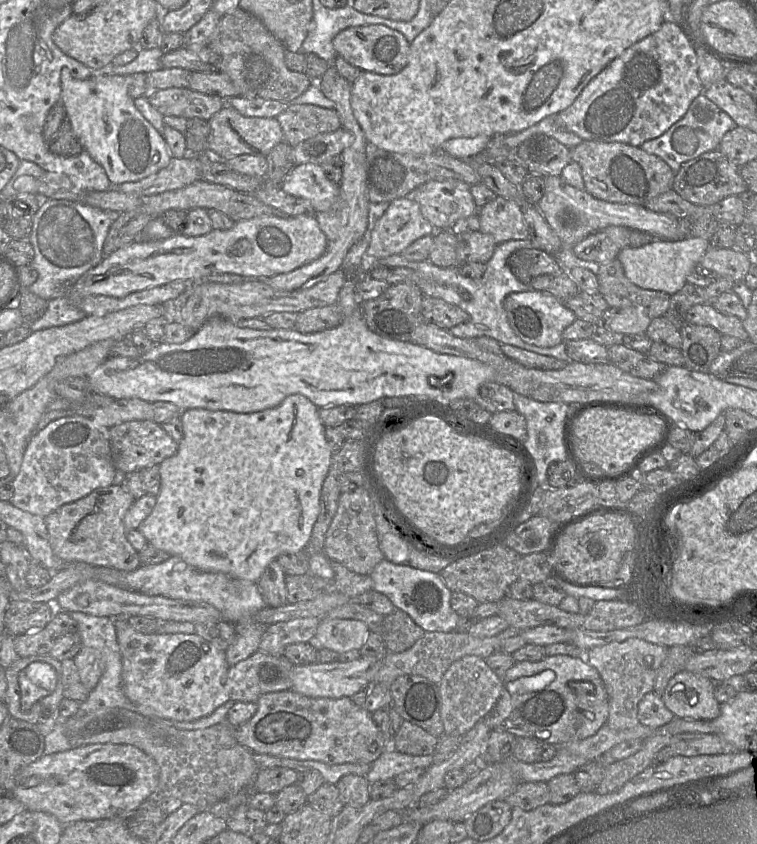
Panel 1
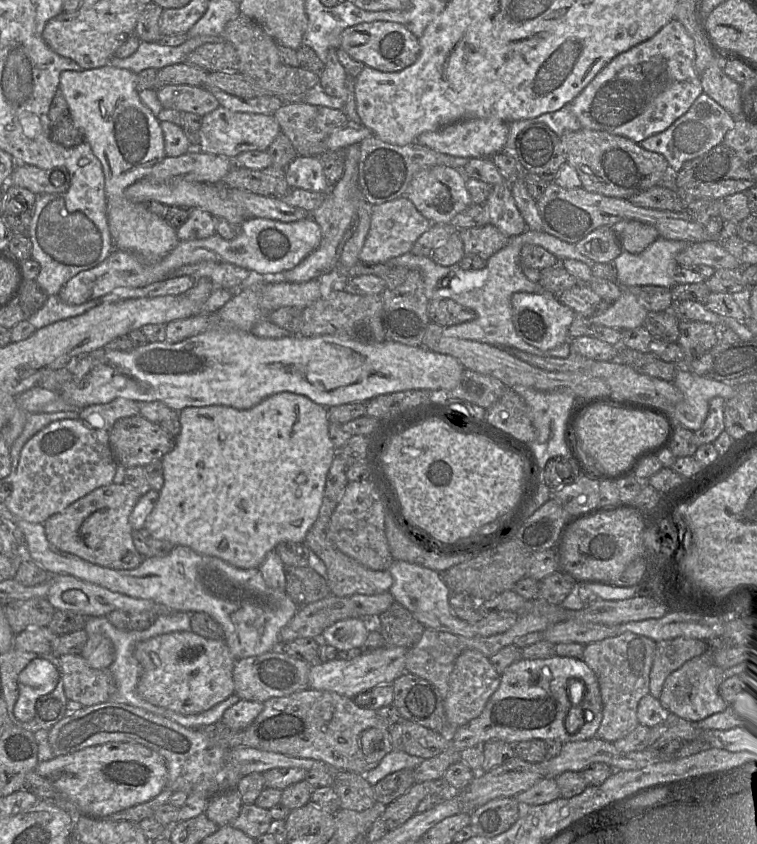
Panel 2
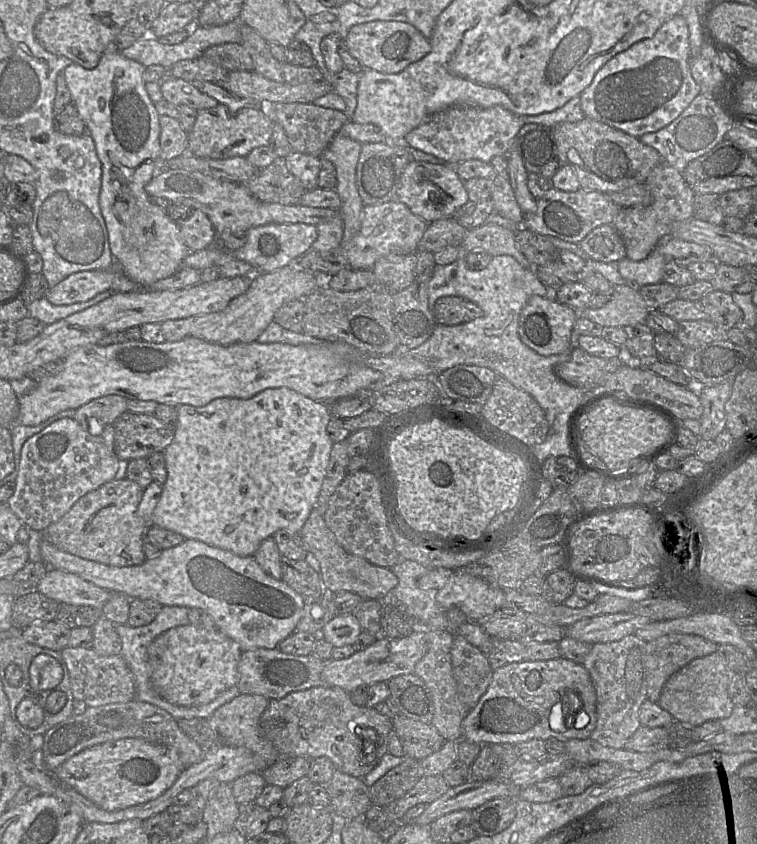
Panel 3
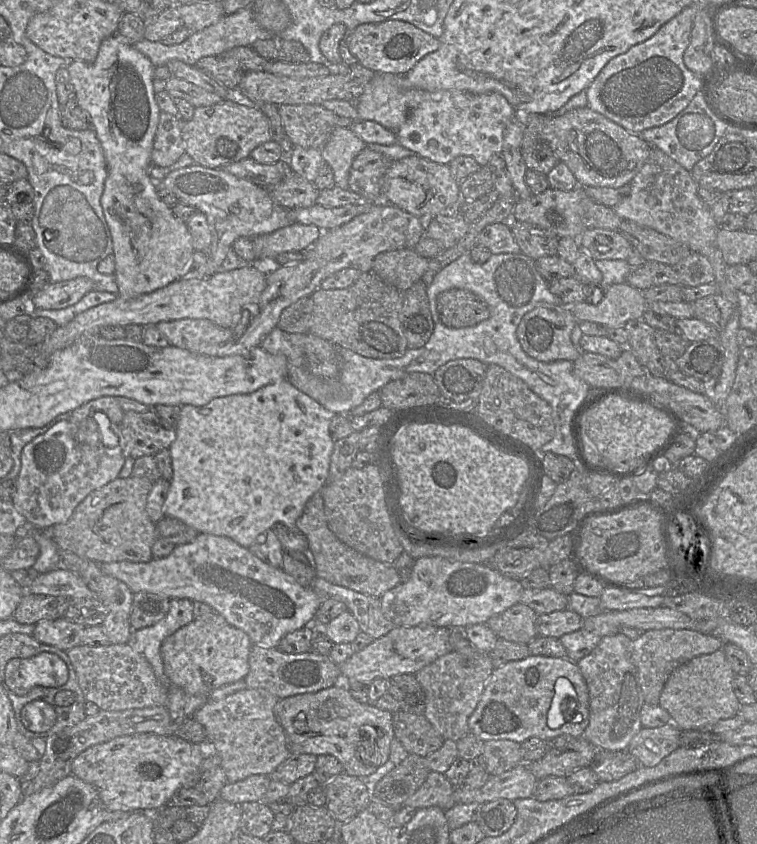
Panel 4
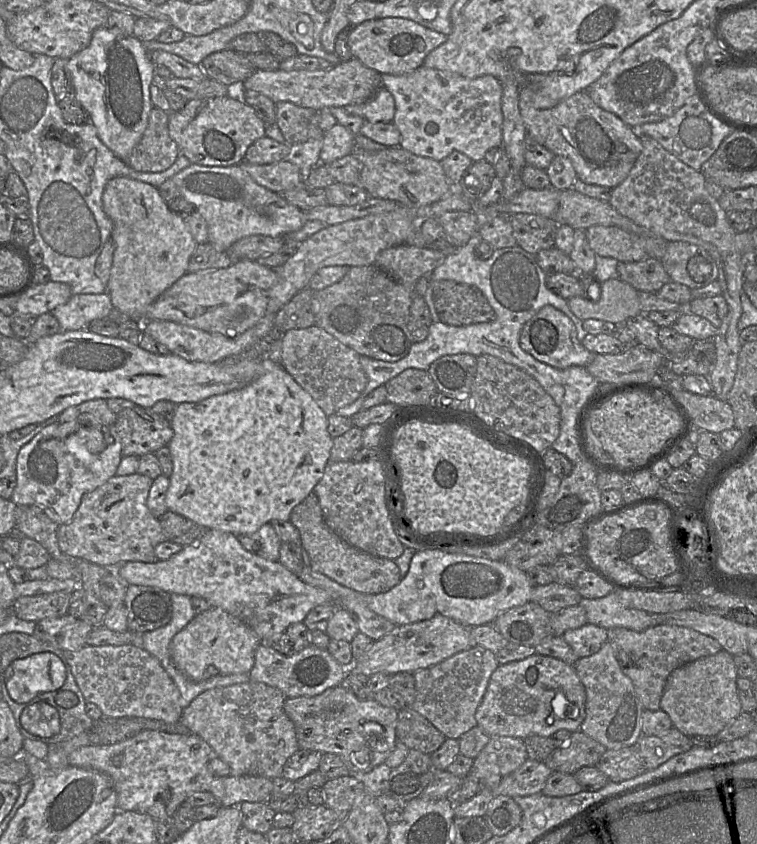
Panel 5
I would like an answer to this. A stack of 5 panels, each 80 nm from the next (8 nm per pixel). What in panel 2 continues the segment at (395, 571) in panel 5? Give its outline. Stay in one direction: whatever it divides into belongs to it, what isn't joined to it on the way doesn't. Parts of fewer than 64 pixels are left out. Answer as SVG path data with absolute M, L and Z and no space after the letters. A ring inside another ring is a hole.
M313 525L307 532L304 543L325 564L330 595L339 597L350 597L354 594L376 595L388 592L393 584L393 577L388 570L369 569L342 553L328 537L328 528L323 529Z

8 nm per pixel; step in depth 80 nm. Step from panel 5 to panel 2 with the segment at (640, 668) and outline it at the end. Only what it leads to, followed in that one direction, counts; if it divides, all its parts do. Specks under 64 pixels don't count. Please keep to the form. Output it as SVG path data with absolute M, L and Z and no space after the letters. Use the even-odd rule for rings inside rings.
M673 638L656 642L650 672L649 694L659 699L666 678L687 661L708 651L705 640Z

